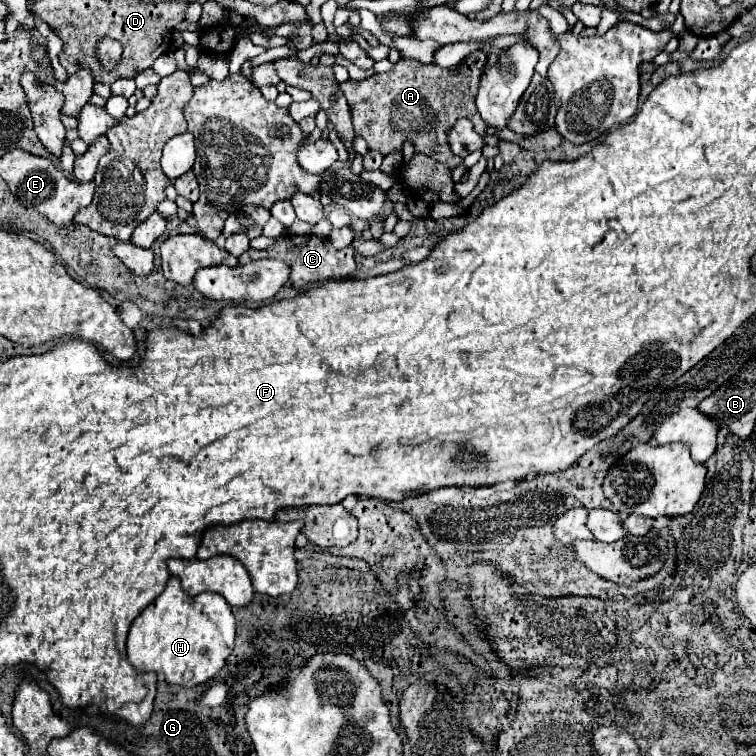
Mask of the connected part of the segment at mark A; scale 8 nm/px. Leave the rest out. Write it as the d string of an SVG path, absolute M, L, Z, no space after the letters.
M476 52L476 58L466 56L458 64L456 74L452 74L452 68L440 68L434 64L402 58L386 74L340 84L340 90L350 104L356 136L362 136L370 150L378 150L384 156L392 150L400 150L406 140L412 140L416 144L416 152L442 162L442 154L450 150L446 144L446 132L458 118L468 118L474 124L474 130L478 130L482 136L486 134L488 126L480 118L474 104L484 64L486 54Z

